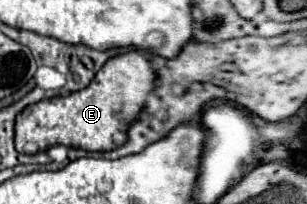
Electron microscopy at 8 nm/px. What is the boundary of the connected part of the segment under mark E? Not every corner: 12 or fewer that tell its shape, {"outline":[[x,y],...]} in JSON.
{"outline":[[128,51],[16,117],[16,149],[112,151],[156,73]]}

